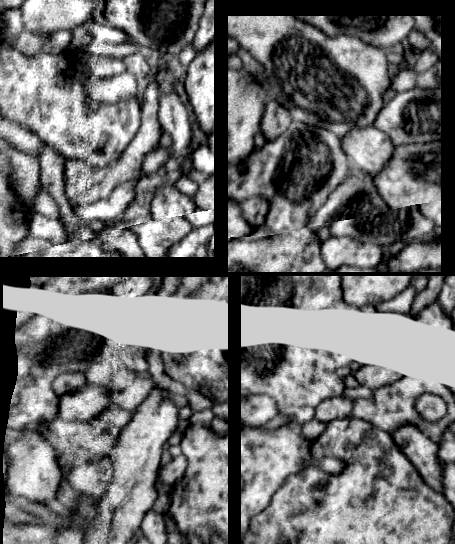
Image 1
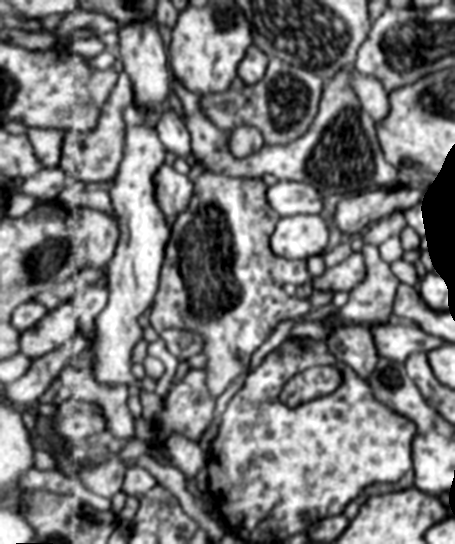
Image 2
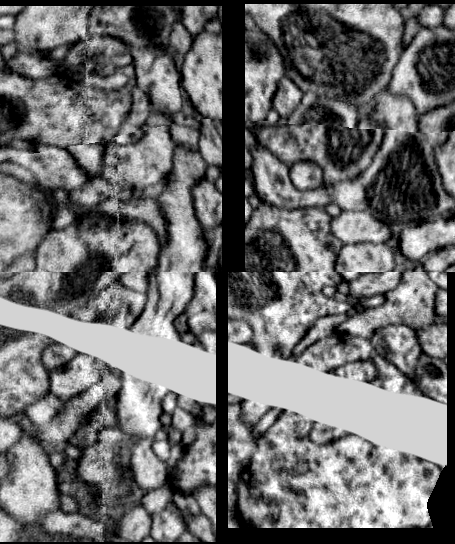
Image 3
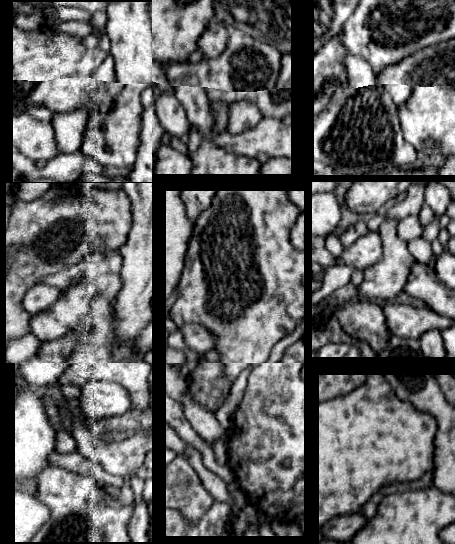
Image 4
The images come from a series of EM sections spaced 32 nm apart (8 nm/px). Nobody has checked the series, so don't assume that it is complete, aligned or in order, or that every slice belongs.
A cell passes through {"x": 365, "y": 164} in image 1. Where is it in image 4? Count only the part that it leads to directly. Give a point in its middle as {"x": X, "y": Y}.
{"x": 361, "y": 76}

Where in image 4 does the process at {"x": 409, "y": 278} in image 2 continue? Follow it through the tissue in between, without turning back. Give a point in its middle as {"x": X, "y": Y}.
{"x": 423, "y": 251}

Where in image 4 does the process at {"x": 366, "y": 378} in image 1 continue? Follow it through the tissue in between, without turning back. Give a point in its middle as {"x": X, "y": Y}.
{"x": 368, "y": 251}

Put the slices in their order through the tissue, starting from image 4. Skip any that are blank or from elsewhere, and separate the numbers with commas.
4, 2, 3, 1

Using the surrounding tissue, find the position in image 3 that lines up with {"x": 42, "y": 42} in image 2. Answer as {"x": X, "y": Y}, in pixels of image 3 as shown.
{"x": 53, "y": 70}

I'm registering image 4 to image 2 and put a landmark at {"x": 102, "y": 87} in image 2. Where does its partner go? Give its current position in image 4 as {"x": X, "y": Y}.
{"x": 88, "y": 68}

